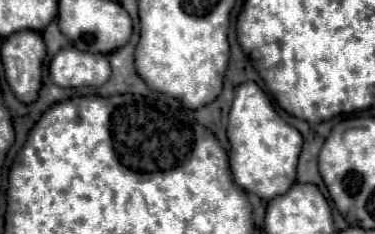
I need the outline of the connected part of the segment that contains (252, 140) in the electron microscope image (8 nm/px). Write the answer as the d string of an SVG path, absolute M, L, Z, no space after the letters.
M246 82L234 92L234 102L228 116L228 140L232 144L232 178L246 192L260 196L262 200L270 200L290 190L290 186L296 182L296 164L304 142L302 134L278 116L270 98L256 82Z

